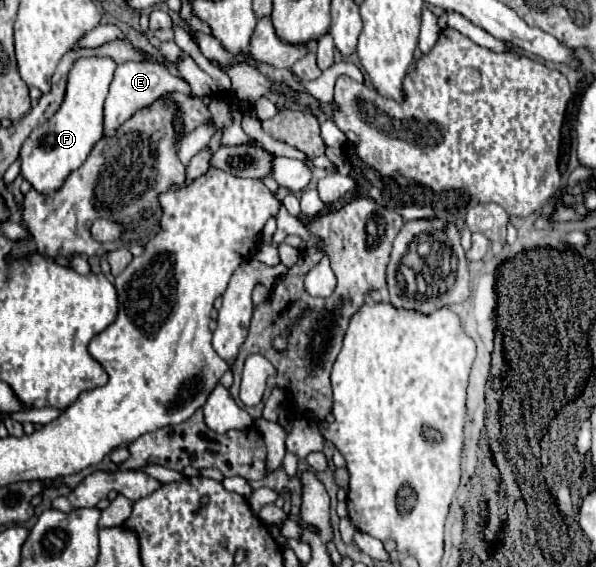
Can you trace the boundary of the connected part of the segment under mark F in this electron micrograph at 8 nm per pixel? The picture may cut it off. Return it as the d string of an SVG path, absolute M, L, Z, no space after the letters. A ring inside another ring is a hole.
M89 56L75 60L67 78L67 92L61 108L53 114L51 120L31 132L19 154L21 176L29 180L37 192L51 194L53 190L57 190L69 176L69 172L85 162L95 142L103 136L103 104L105 94L109 92L109 86L113 82L115 68L117 64L111 58Z

